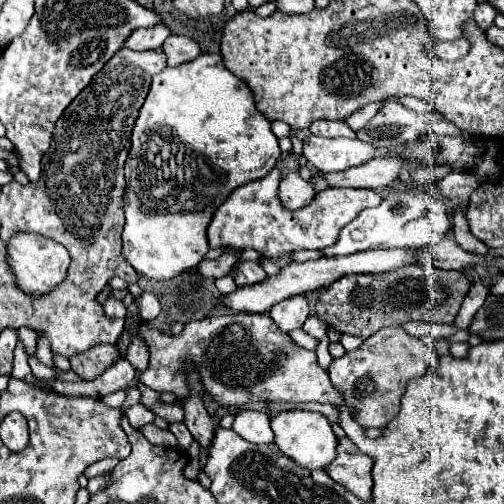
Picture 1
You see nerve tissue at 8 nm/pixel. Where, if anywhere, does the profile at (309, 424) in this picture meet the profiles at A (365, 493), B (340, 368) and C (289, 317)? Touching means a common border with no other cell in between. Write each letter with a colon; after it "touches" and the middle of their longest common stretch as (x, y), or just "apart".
A: touches (336, 454)
B: apart
C: apart

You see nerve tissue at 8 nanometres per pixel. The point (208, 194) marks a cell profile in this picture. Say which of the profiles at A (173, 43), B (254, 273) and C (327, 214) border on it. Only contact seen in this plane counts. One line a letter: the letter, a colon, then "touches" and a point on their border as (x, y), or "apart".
A: touches (184, 61)
B: apart
C: touches (226, 199)

